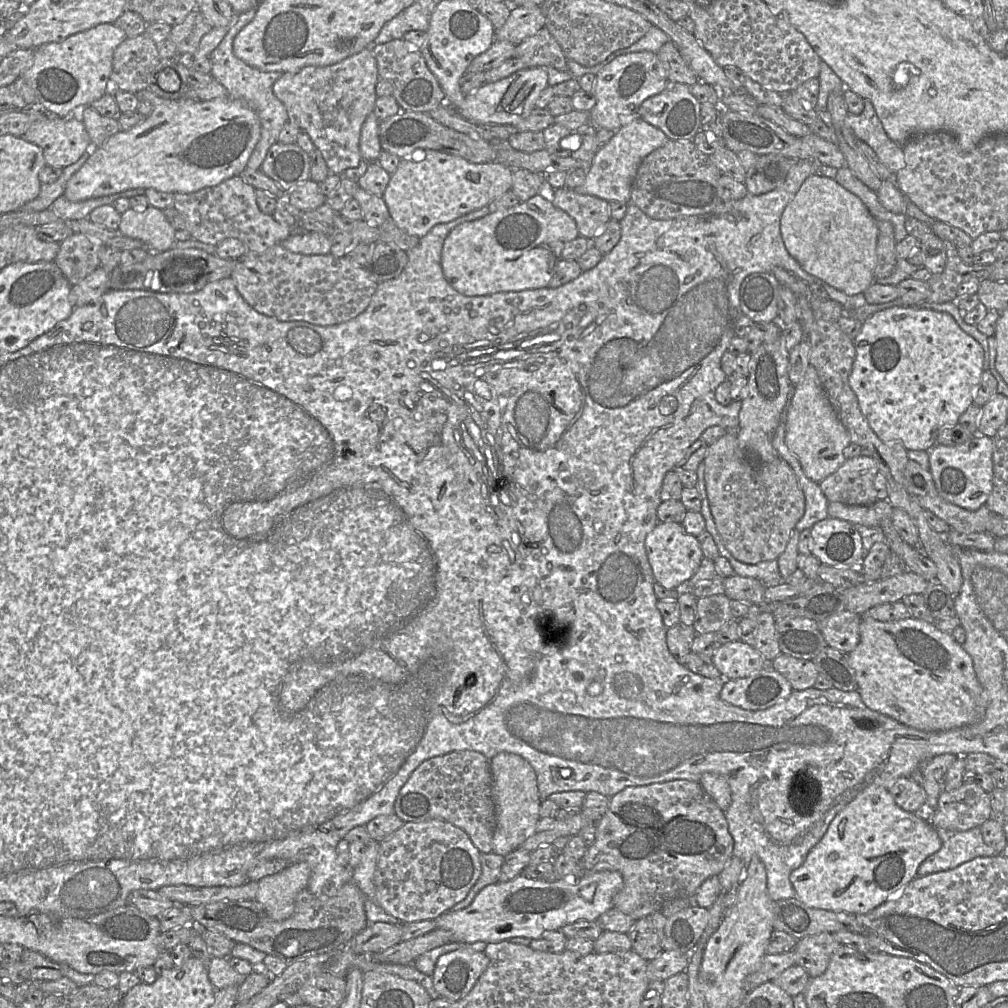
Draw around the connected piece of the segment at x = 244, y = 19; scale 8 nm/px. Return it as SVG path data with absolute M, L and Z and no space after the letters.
M252 8L251 10L238 15L238 21L230 27L221 43L211 53L210 59L212 62L212 70L210 74L227 89L231 98L244 102L257 113L261 123L261 136L248 160L246 168L258 170L265 160L270 147L278 142L279 133L284 124L289 120L289 117L286 107L276 97L273 91L275 82L283 75L283 73L279 71L260 71L238 59L233 52L236 36L253 20L256 12L257 8Z

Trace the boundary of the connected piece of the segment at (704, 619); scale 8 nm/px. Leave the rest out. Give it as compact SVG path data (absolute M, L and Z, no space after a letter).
M724 594L698 598L692 625L696 634L717 633L732 620L730 601Z

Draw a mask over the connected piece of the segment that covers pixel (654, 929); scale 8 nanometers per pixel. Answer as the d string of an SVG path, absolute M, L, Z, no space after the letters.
M655 912L636 920L627 933L631 950L648 962L653 961L663 950L664 927L667 918Z

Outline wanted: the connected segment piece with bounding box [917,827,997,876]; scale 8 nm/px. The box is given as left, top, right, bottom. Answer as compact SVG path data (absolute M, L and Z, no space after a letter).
M979 827L966 831L935 829L942 842L941 847L919 865L917 876L953 869L976 857L997 854L992 847L984 842Z

